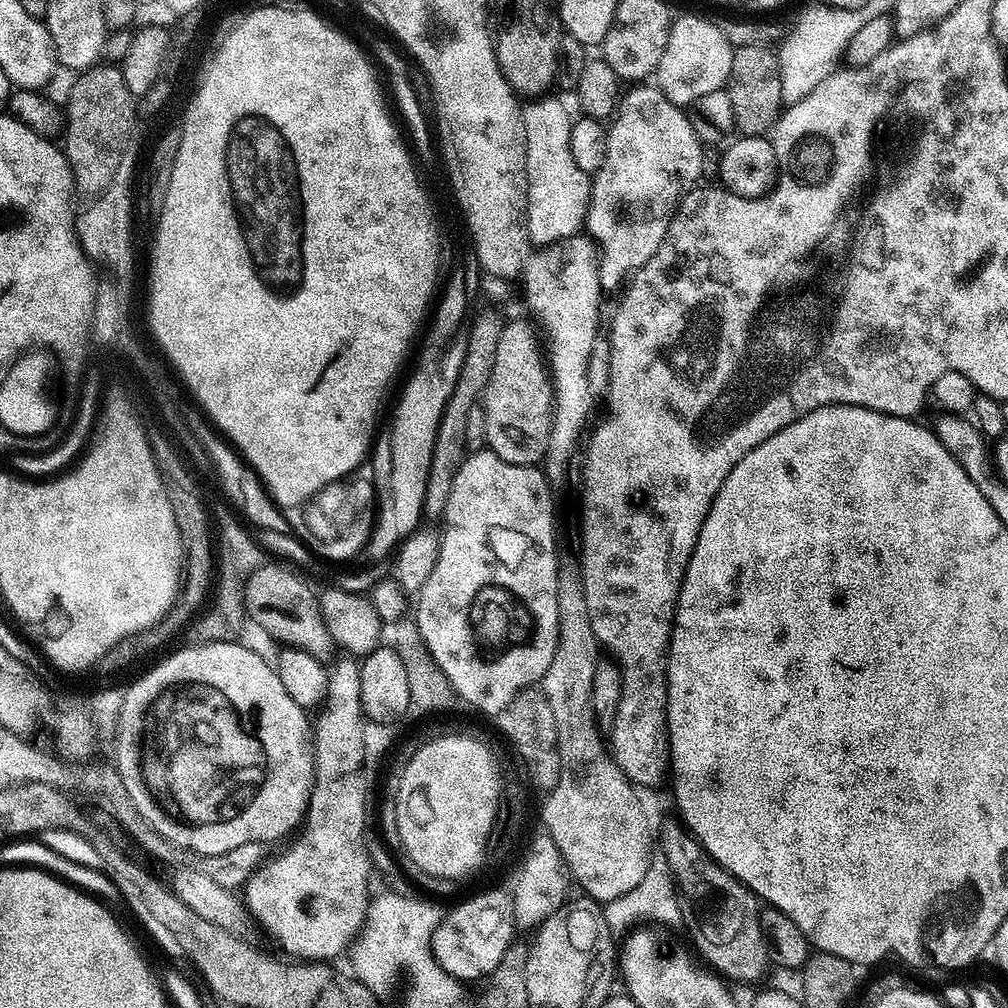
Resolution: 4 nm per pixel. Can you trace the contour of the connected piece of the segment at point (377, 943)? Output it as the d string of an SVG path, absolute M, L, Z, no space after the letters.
M381 891L381 896L373 895L368 905L368 914L364 919L364 926L350 949L350 957L356 972L355 979L373 990L380 990L387 980L392 980L402 968L420 968L429 963L432 957L432 935L442 919L442 908L431 904L428 900L416 900L415 895L402 897L399 894Z

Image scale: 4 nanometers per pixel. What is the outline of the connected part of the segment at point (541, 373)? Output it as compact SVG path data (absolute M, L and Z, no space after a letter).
M508 320L502 330L502 338L498 338L498 354L494 354L494 370L490 370L490 382L484 387L482 397L484 413L486 414L486 438L488 439L487 447L494 454L498 454L498 458L502 458L511 464L530 464L539 465L548 455L548 449L552 447L552 417L554 415L554 381L550 375L549 365L546 363L546 352L540 349L540 340L536 337L536 332L524 320Z

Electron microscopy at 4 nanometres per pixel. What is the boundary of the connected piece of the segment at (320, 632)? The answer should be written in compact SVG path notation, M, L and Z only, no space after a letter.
M265 562L255 568L245 582L244 607L251 623L253 620L262 631L277 636L283 645L306 650L306 654L321 662L331 661L334 643L330 630L326 630L326 622L322 622L317 593L312 593L311 586L302 577L295 576L291 567L272 563Z

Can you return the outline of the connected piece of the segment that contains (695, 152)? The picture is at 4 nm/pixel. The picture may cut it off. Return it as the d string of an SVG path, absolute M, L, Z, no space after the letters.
M640 82L629 88L632 89L630 89L629 92L627 89L627 91L621 95L619 105L614 115L611 117L610 123L607 125L608 141L606 142L606 158L602 162L602 166L598 166L598 170L591 177L592 193L588 199L586 232L589 232L589 234L592 235L592 237L590 237L591 243L598 249L598 259L600 261L600 286L601 289L604 290L616 287L619 289L629 277L635 274L636 271L638 271L638 269L642 267L654 253L656 253L658 246L662 242L662 238L666 238L666 230L674 218L676 207L680 204L680 199L684 197L684 193L687 192L688 189L697 187L699 180L696 179L699 178L700 171L704 168L704 152L706 152L705 145L701 144L696 136L694 126L688 121L687 111L685 111L681 105L667 100L659 87L653 86L648 82Z

